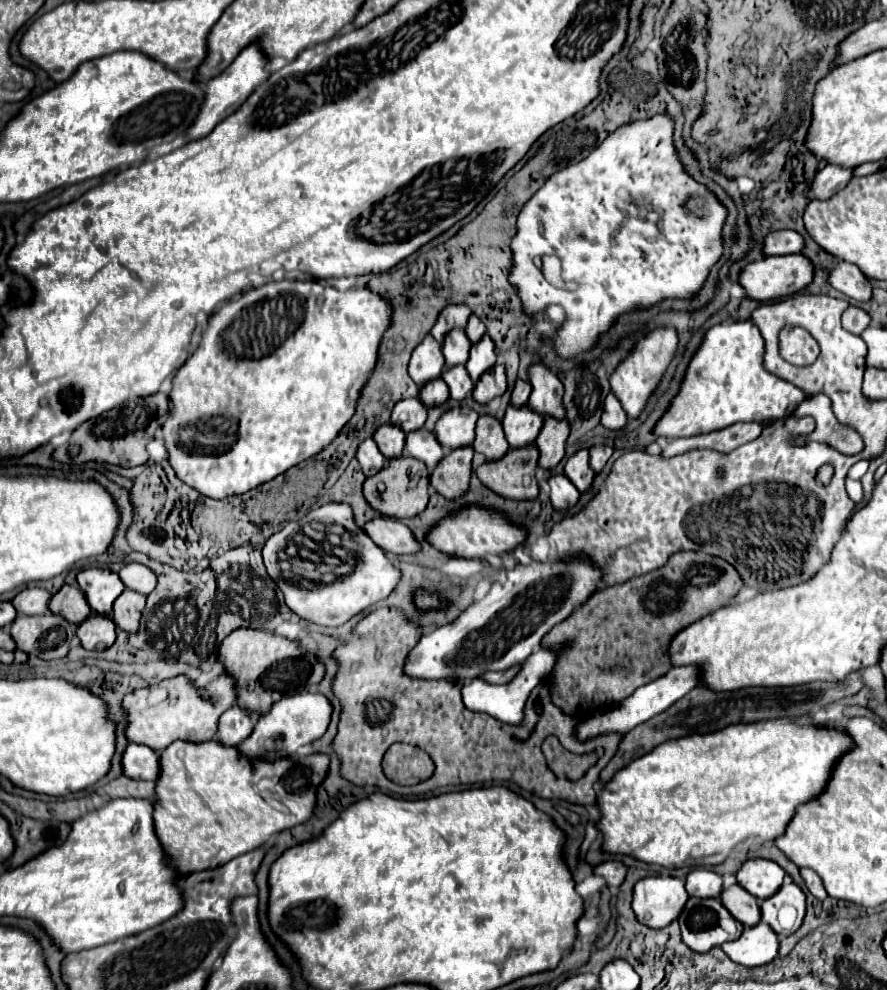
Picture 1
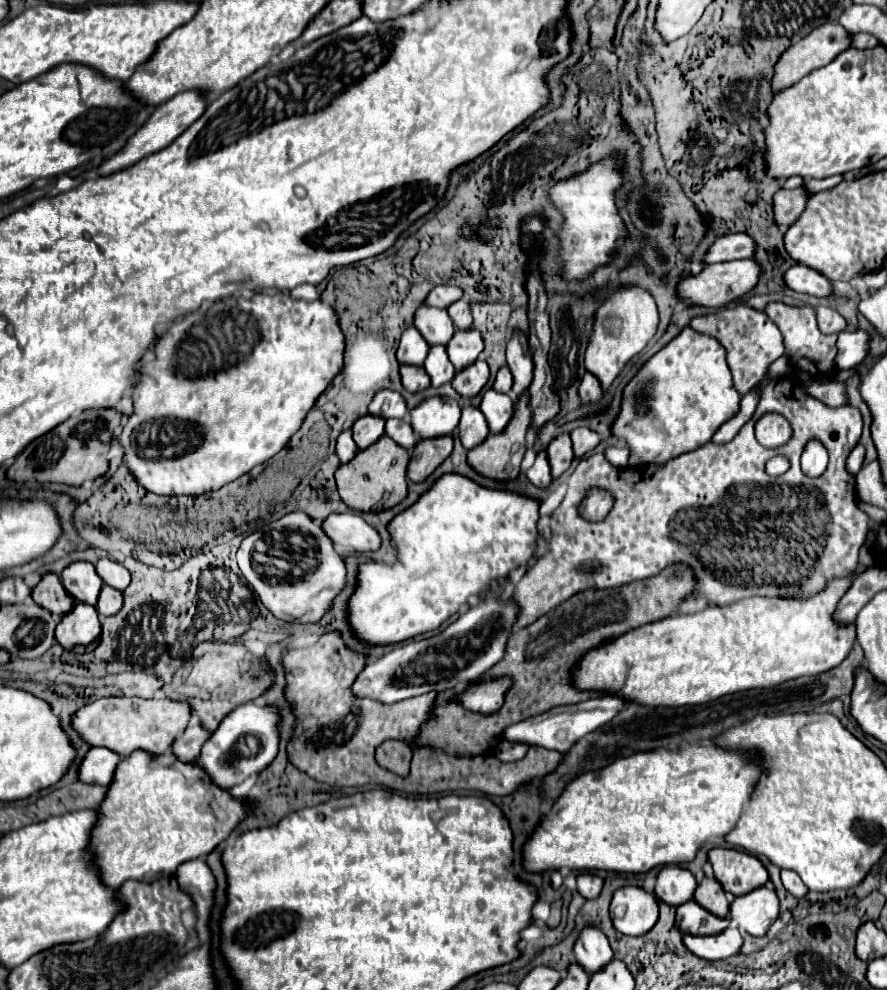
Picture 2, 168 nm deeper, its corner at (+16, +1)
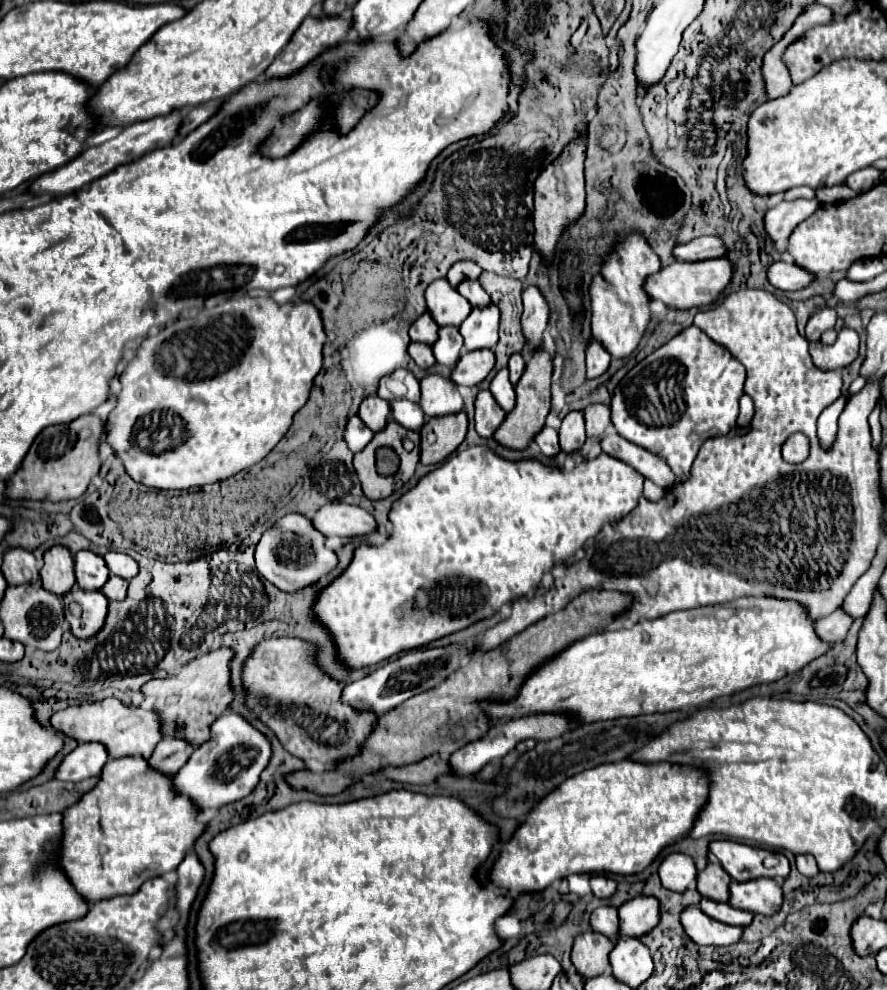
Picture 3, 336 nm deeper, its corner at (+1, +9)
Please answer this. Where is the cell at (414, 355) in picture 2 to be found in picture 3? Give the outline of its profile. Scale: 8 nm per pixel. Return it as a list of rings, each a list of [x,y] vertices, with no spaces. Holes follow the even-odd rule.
[[[427,312],[423,316],[419,316],[409,330],[411,342],[423,342],[423,344],[429,344],[429,346],[435,344],[437,334],[439,334],[439,326],[435,324],[435,320]]]

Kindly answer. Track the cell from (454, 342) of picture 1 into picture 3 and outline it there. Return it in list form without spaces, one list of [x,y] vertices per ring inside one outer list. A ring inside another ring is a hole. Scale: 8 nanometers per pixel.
[[[445,278],[431,282],[425,298],[427,310],[439,326],[459,326],[473,308]]]

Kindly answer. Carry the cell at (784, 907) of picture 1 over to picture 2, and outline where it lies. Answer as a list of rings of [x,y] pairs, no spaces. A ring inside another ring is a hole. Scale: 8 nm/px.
[[[760,886],[746,896],[736,896],[730,902],[730,918],[740,930],[752,936],[764,936],[778,918],[778,896],[774,888]]]

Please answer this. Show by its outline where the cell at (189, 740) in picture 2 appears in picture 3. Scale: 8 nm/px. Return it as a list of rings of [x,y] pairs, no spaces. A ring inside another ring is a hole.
[[[167,736],[157,744],[153,756],[149,758],[149,764],[153,768],[159,768],[165,774],[175,774],[191,756],[195,748],[187,740],[179,740],[177,736]]]

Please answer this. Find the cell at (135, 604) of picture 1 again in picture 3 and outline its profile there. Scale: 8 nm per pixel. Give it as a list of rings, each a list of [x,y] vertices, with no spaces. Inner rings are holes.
[[[111,576],[107,580],[107,584],[101,588],[101,592],[109,598],[109,600],[123,600],[127,596],[127,586],[129,582],[119,578],[119,576]]]

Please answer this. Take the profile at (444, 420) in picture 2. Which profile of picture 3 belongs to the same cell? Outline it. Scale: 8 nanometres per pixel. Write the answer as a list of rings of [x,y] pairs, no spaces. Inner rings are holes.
[[[429,374],[421,380],[421,400],[419,406],[423,408],[427,418],[449,416],[463,410],[463,398],[457,386],[439,374]]]

